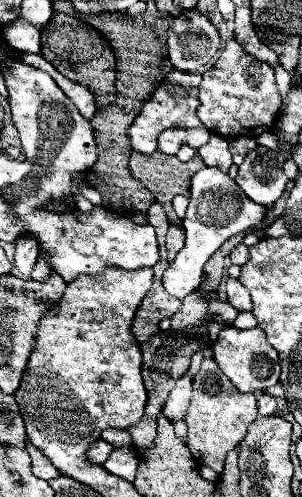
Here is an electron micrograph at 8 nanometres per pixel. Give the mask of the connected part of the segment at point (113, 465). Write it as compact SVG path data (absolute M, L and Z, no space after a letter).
M118 447L116 451L112 451L112 455L104 463L104 467L110 473L114 473L126 481L134 481L134 473L138 467L138 455L132 447Z

